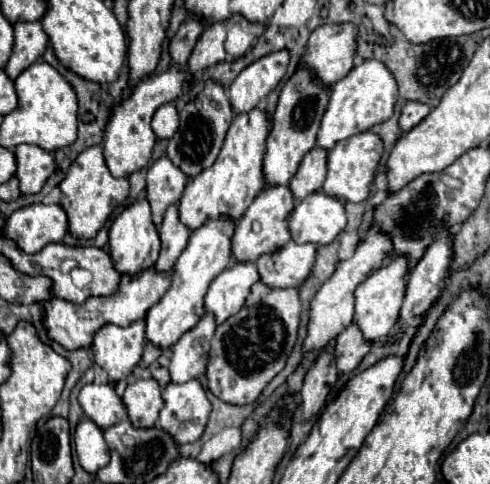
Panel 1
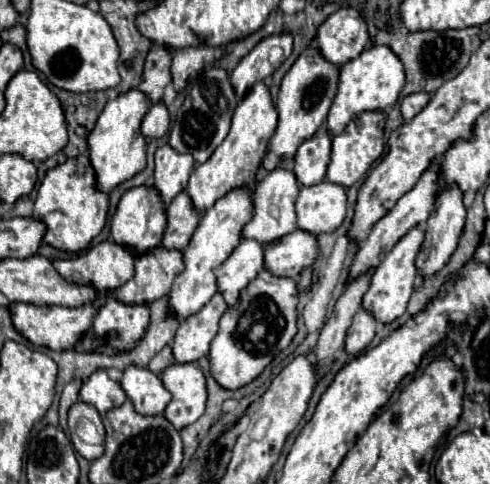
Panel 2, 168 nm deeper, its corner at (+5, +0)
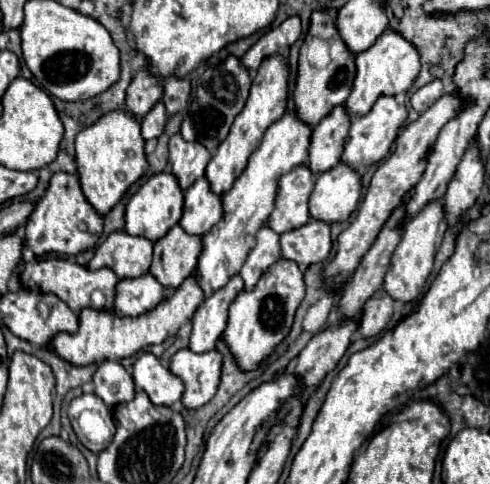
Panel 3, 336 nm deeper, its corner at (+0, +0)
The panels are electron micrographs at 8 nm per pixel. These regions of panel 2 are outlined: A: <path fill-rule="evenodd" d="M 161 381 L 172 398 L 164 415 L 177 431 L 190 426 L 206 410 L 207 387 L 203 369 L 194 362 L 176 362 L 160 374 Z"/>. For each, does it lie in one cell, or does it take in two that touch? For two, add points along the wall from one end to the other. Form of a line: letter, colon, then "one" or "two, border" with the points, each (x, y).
A: one

